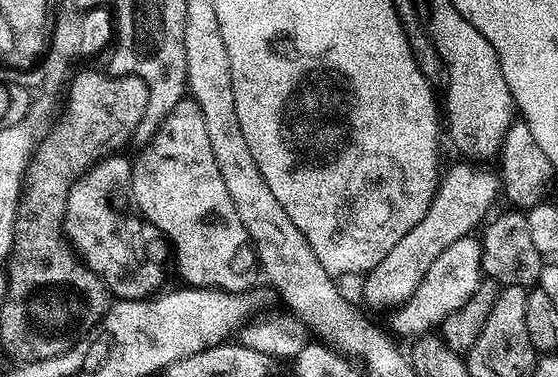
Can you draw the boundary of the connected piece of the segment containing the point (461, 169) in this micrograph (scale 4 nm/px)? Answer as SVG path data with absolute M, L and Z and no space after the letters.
M464 165L468 166L452 166L445 174L443 171L426 216L422 216L422 220L418 220L418 224L414 224L414 228L410 228L410 232L406 232L406 236L402 236L402 240L398 240L398 244L394 244L394 248L390 248L390 252L386 252L386 256L382 256L382 260L378 260L378 264L374 264L374 268L363 275L363 305L369 311L391 312L403 306L410 296L414 296L426 272L430 272L430 264L434 264L434 260L438 260L438 256L442 256L442 252L446 252L454 240L469 237L475 231L472 229L476 225L479 227L489 217L488 209L496 193L498 196L502 190L501 179L488 170L479 170L476 167L479 165Z

